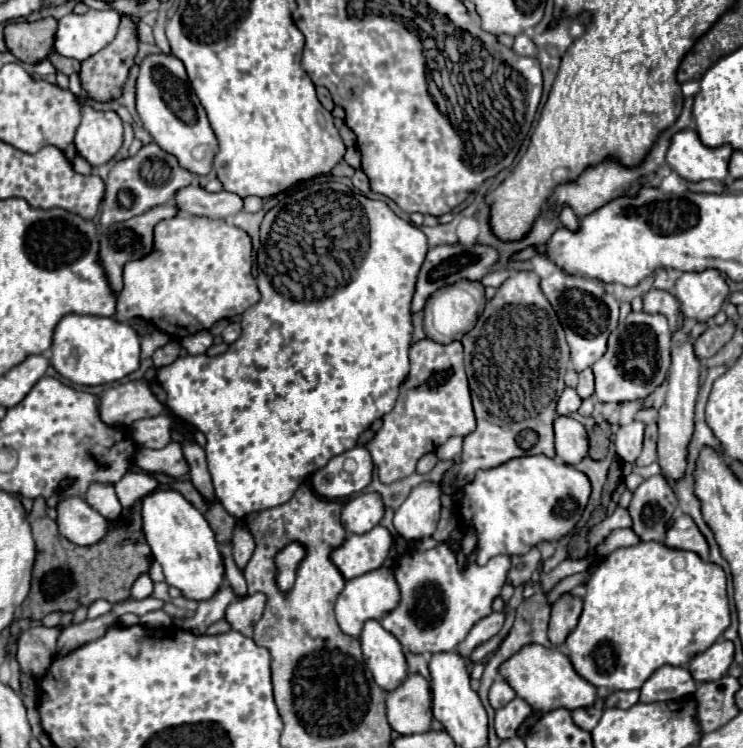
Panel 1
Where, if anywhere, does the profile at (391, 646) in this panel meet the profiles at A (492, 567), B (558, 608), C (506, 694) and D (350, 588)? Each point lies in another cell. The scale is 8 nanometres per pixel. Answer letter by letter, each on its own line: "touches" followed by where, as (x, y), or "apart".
A: touches (392, 635)
B: apart
C: apart
D: touches (365, 623)

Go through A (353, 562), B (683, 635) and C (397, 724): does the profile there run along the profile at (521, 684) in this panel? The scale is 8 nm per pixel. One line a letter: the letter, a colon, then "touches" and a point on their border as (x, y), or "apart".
A: apart
B: touches (578, 674)
C: apart

